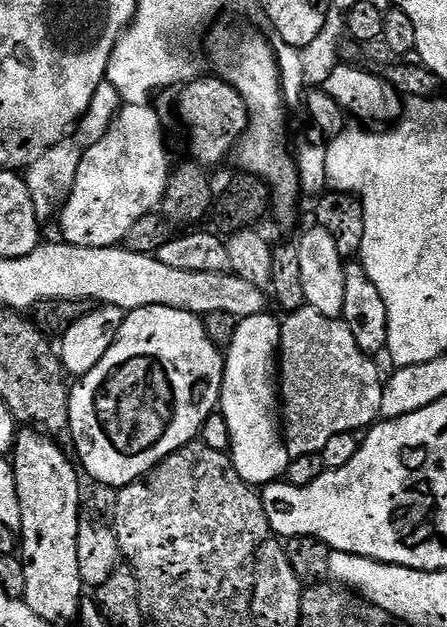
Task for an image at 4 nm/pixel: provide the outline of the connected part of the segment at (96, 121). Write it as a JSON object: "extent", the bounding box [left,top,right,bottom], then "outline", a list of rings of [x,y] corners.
{"extent":[25,83,120,223],"outline":[[[108,83],[102,84],[92,99],[90,110],[70,130],[68,136],[60,143],[56,143],[56,147],[44,151],[44,155],[40,155],[40,159],[36,159],[36,163],[32,163],[30,168],[25,170],[26,186],[32,195],[32,203],[39,222],[46,223],[53,213],[55,216],[56,210],[70,196],[72,183],[76,183],[76,171],[80,171],[80,159],[84,159],[84,151],[88,151],[88,147],[104,139],[104,135],[119,116],[118,105],[120,106],[120,98],[116,87]]]}

